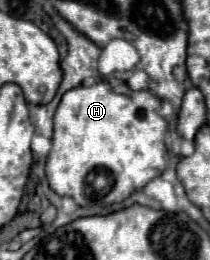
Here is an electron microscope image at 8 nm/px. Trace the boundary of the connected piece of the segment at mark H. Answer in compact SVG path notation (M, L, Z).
M96 82L96 84L86 84L68 90L62 96L62 102L56 110L54 116L54 136L52 136L52 150L46 160L46 176L50 182L50 188L58 196L68 196L76 204L84 204L84 194L86 194L86 174L94 168L106 168L114 174L114 186L112 190L106 192L110 194L110 204L120 204L124 202L134 190L144 188L152 178L160 176L166 170L166 120L158 114L160 108L160 98L154 96L148 90L132 90L128 84L118 84L112 86L110 82Z

